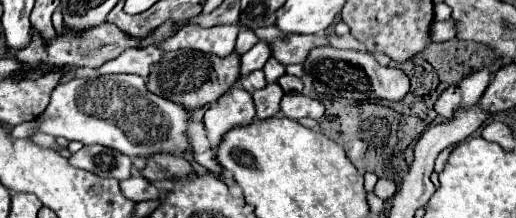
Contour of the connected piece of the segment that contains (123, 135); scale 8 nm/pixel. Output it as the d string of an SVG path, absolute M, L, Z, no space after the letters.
M100 75L96 79L82 79L76 77L64 85L58 85L52 91L50 97L50 105L46 107L46 111L42 113L42 123L36 127L34 121L16 125L16 137L24 139L28 137L30 131L40 131L40 133L48 133L54 137L66 137L68 141L82 141L84 145L104 145L108 149L114 149L122 155L128 157L152 157L156 153L168 153L168 155L176 155L176 151L188 153L190 147L190 139L188 139L188 111L178 105L172 103L164 97L158 97L154 93L150 93L144 85L144 77L140 75Z

